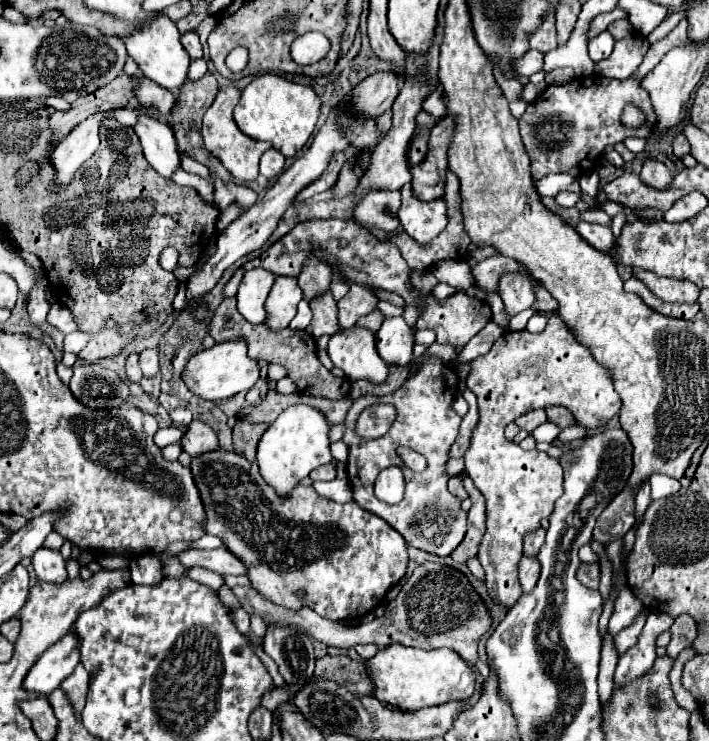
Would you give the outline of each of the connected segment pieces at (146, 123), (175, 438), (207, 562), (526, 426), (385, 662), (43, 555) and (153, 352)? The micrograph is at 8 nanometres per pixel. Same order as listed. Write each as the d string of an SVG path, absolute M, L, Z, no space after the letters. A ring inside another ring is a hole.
M140 116L132 128L140 138L144 156L150 162L150 166L158 170L158 174L170 178L172 172L180 166L176 138L170 124L152 116Z
M168 426L168 428L162 428L154 434L154 442L158 448L164 448L168 444L176 444L182 440L182 430L180 428L174 428L174 426Z
M216 548L216 550L186 550L180 556L180 562L190 566L202 566L212 572L218 572L222 576L226 574L246 574L246 566L238 562L226 548Z
M530 410L530 412L522 414L522 416L518 416L514 422L516 422L522 430L532 432L532 430L534 430L536 426L540 426L544 420L546 420L546 412L544 412L544 410Z
M386 646L374 658L366 660L366 668L374 680L376 692L374 696L384 704L394 704L404 712L416 712L424 706L438 706L450 700L468 700L476 690L476 672L450 648L440 650L418 650L408 646Z
M38 548L32 556L32 566L40 582L64 582L68 578L66 560L60 550Z
M146 348L140 354L140 368L144 372L144 376L154 376L160 368L158 368L158 350L156 348Z

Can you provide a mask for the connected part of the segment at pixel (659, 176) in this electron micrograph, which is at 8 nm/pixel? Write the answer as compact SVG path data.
M646 160L644 166L642 166L642 172L640 172L640 178L648 186L654 186L658 190L664 190L672 182L670 170L662 162L658 162L658 160Z

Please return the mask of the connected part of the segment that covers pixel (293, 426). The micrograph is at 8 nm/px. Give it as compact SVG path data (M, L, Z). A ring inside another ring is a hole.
M294 404L288 406L264 432L260 444L258 444L258 466L260 474L270 486L278 490L278 494L288 494L292 486L296 486L302 478L310 474L310 470L334 462L330 454L330 440L328 440L330 422L326 416L308 406L308 404Z

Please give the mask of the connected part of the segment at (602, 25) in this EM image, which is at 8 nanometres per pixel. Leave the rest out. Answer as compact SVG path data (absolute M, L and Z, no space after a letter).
M616 8L616 10L612 10L612 12L606 12L606 14L600 14L600 16L596 16L594 20L592 20L592 28L590 28L590 38L594 38L594 34L600 34L602 30L606 30L614 20L620 20L622 18L622 14L620 14L620 10Z

